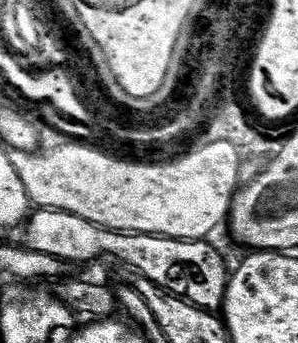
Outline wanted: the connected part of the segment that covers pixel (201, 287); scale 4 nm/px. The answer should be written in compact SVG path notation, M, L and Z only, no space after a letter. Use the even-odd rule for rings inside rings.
M51 208L34 210L23 228L23 234L25 234L23 243L26 248L39 253L47 253L48 256L62 259L69 264L89 263L92 259L99 258L100 255L110 255L111 258L126 263L124 266L128 270L139 272L143 277L147 277L147 281L155 281L155 285L159 285L164 291L168 291L175 297L187 300L191 305L214 313L220 312L225 306L225 294L229 285L231 267L225 264L224 257L212 247L212 242L200 239L175 240L141 232L112 231L109 228L92 224L91 221L84 220L75 213Z

